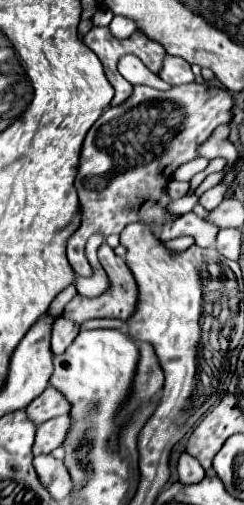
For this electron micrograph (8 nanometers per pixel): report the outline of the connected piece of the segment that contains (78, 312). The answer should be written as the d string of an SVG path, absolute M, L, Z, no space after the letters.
M104 243L98 249L98 259L104 267L104 271L108 273L110 279L110 287L98 295L98 297L84 297L84 295L76 295L66 307L64 307L64 317L72 319L76 323L84 323L88 319L96 319L96 317L118 317L118 319L128 319L128 315L132 315L132 311L136 309L136 281L128 269L128 265L124 263L122 257L114 255L114 251Z

